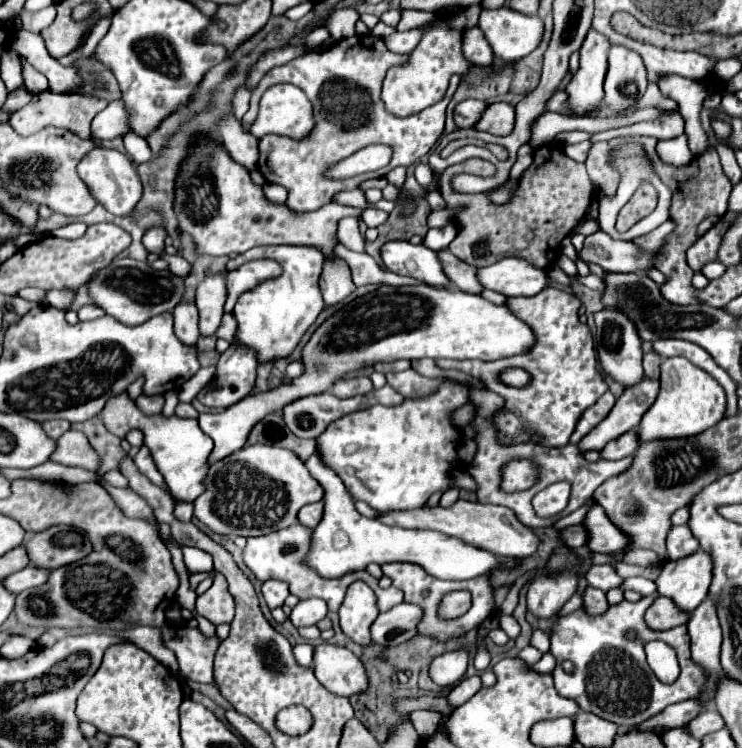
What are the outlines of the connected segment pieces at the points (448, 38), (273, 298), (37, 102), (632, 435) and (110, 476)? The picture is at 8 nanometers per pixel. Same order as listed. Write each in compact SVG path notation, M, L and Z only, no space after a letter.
M436 17L434 27L426 31L422 41L408 55L408 61L400 63L398 67L390 67L390 71L386 73L384 87L382 87L382 101L386 103L386 109L394 115L406 117L426 109L428 105L438 103L446 93L450 75L452 73L462 75L470 67L470 63L462 57L460 43L462 43L462 33L450 31L442 23L442 17Z
M274 245L274 247L254 247L242 255L228 261L228 269L236 269L252 259L274 259L282 267L282 275L258 283L258 287L248 289L240 295L234 317L238 321L236 339L238 343L258 351L258 363L268 363L278 357L288 357L298 345L302 333L314 323L318 313L324 309L322 293L318 289L318 277L322 271L324 255L316 247L300 245Z
M44 91L44 93L38 93L38 95L32 95L30 103L24 105L22 109L14 111L9 116L8 123L14 127L14 131L18 131L18 135L22 137L28 137L36 131L40 131L42 127L46 125L58 125L58 127L64 127L76 135L80 135L82 139L88 139L90 137L90 121L94 119L94 115L104 109L110 101L106 99L100 99L100 97L94 97L94 95L88 95L88 93L50 93L50 91Z
M628 431L626 435L620 435L618 439L610 441L600 451L600 457L610 459L610 461L618 461L618 459L624 459L624 457L632 455L636 449L638 449L638 435L636 435L636 431Z
M116 469L102 473L102 479L104 479L108 485L112 485L112 487L128 487L128 481L126 481L126 479L122 477L122 473L116 471Z

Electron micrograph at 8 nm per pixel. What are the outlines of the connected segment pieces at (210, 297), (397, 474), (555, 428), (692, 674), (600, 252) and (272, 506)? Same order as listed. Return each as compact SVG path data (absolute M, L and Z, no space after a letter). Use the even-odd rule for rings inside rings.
M212 273L196 289L196 307L200 311L200 333L214 335L220 319L222 307L226 301L226 275Z
M446 383L434 395L424 399L406 399L398 407L374 405L364 411L344 415L342 419L330 423L330 427L316 439L316 447L322 451L322 463L334 469L354 499L368 503L376 511L422 507L434 491L448 491L454 487L452 471L458 467L456 447L460 433L450 423L450 411L464 405L466 399L468 393L464 385Z
M544 287L538 295L530 295L530 297L510 297L506 301L506 307L522 321L526 321L526 325L534 331L536 335L536 343L530 351L516 355L516 357L508 357L508 359L498 359L492 363L484 363L480 360L450 360L440 359L436 361L436 365L440 369L458 369L464 371L472 377L476 377L478 381L482 381L490 391L498 393L504 397L504 407L502 411L498 411L498 415L494 417L494 425L498 431L498 443L540 443L540 435L538 439L526 439L524 435L530 435L530 431L536 429L544 429L544 445L546 447L564 447L576 427L576 421L580 419L580 415L598 401L598 397L606 391L606 383L602 379L602 375L596 369L596 353L594 353L594 339L592 333L588 329L588 325L582 325L578 319L578 309L580 309L580 299L568 291L562 291L558 287ZM508 367L520 367L524 371L530 373L530 383L524 387L510 387L500 379L500 373Z
M642 597L636 603L622 601L618 605L612 605L608 613L604 613L602 617L588 617L582 609L578 609L562 619L554 617L548 621L536 621L530 613L526 613L534 629L552 629L550 643L552 643L552 655L556 657L556 665L558 665L554 669L556 691L562 697L574 699L582 711L590 711L620 727L638 725L658 715L668 705L694 699L702 689L706 675L702 675L702 669L690 659L690 637L686 625L668 631L648 629L644 623L644 611L650 607L652 601L654 597ZM630 629L636 633L634 639L626 635ZM654 640L666 642L678 653L680 675L670 685L662 683L646 663L644 643ZM564 659L576 663L572 673L560 669L560 663Z
M604 231L586 237L578 257L586 265L590 263L600 265L604 271L628 273L628 271L644 271L648 267L654 267L654 255L642 253L630 241L614 241Z
M250 445L230 457L214 463L206 473L206 491L194 501L194 517L210 531L226 537L262 537L290 527L300 507L322 499L324 491L304 467L304 463L286 449Z

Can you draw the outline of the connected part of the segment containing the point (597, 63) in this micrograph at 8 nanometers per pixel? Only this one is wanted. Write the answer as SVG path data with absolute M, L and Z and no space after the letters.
M590 29L580 47L580 67L566 85L568 93L568 115L572 117L594 117L600 111L604 99L602 83L606 75L608 39Z

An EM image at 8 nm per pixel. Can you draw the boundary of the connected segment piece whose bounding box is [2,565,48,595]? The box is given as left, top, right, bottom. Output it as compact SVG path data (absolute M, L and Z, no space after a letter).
M28 565L28 567L24 567L24 571L16 571L16 573L8 575L2 585L4 585L10 593L18 595L18 593L24 591L24 589L42 585L46 579L48 579L48 569L38 569L38 567Z

